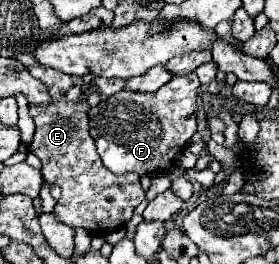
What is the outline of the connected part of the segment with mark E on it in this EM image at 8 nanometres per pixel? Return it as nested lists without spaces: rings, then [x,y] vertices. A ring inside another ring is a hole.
[[[31,65],[27,69],[47,87],[51,95],[47,105],[29,105],[29,115],[35,121],[35,135],[29,143],[29,151],[41,159],[45,183],[61,187],[61,197],[55,203],[53,215],[59,223],[83,227],[93,235],[105,235],[117,227],[125,227],[125,223],[133,217],[135,207],[145,199],[145,191],[141,189],[139,175],[115,175],[101,165],[101,157],[89,133],[91,107],[81,91],[83,79],[63,75],[43,65]]]

